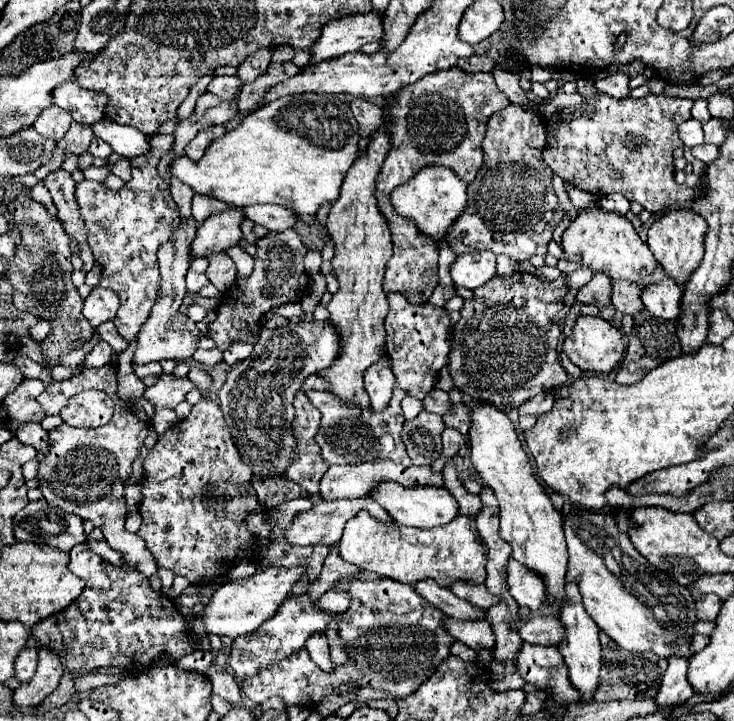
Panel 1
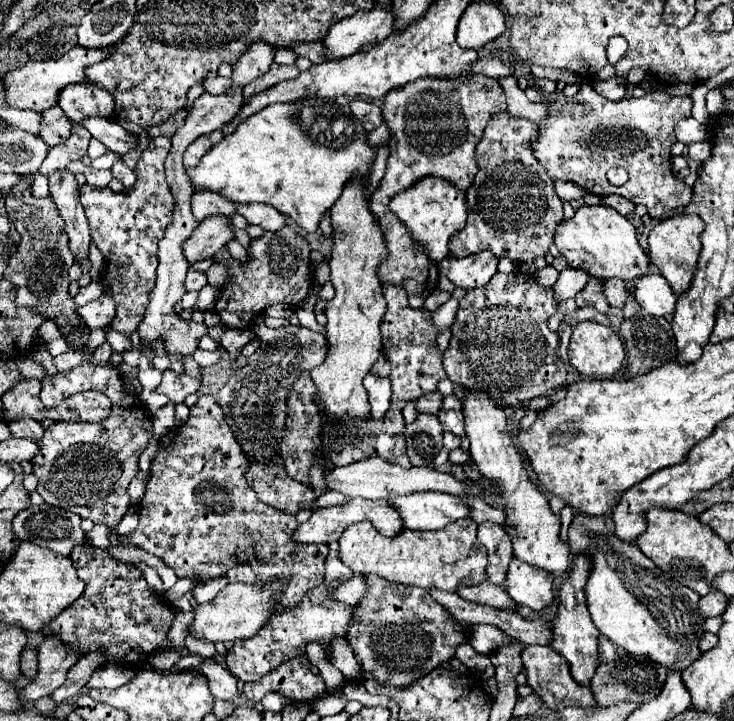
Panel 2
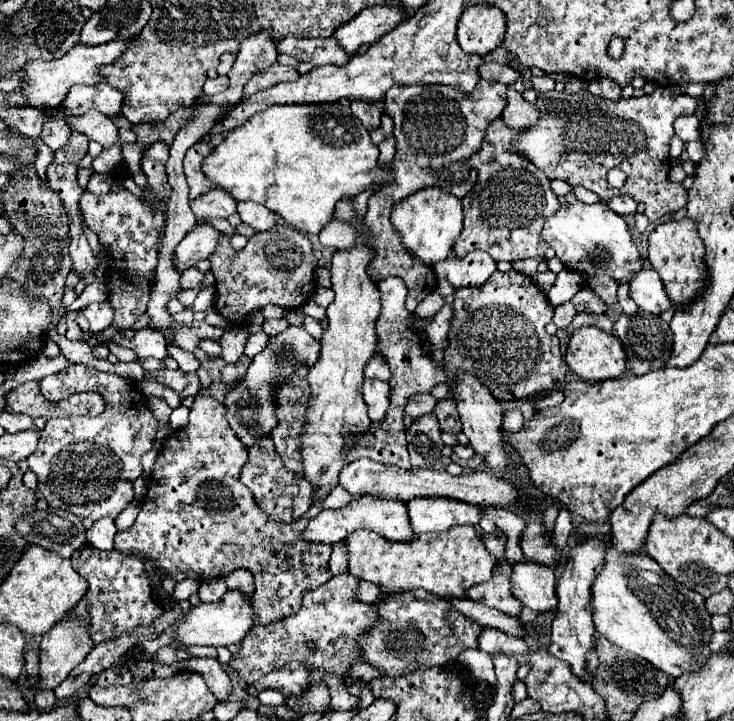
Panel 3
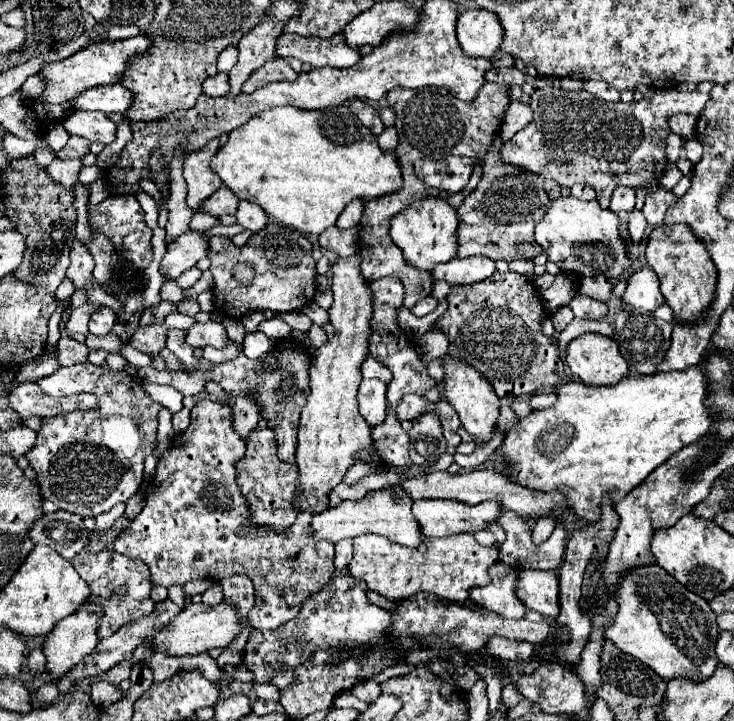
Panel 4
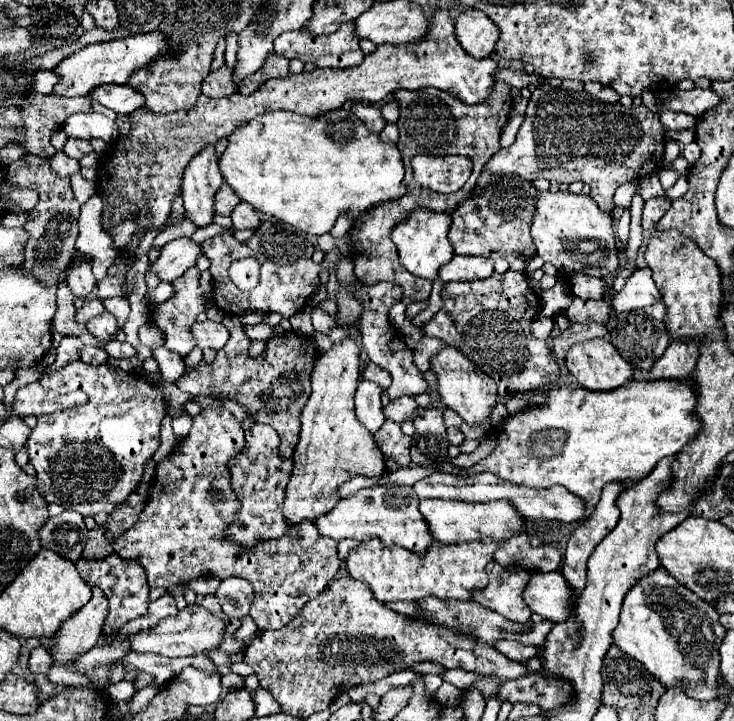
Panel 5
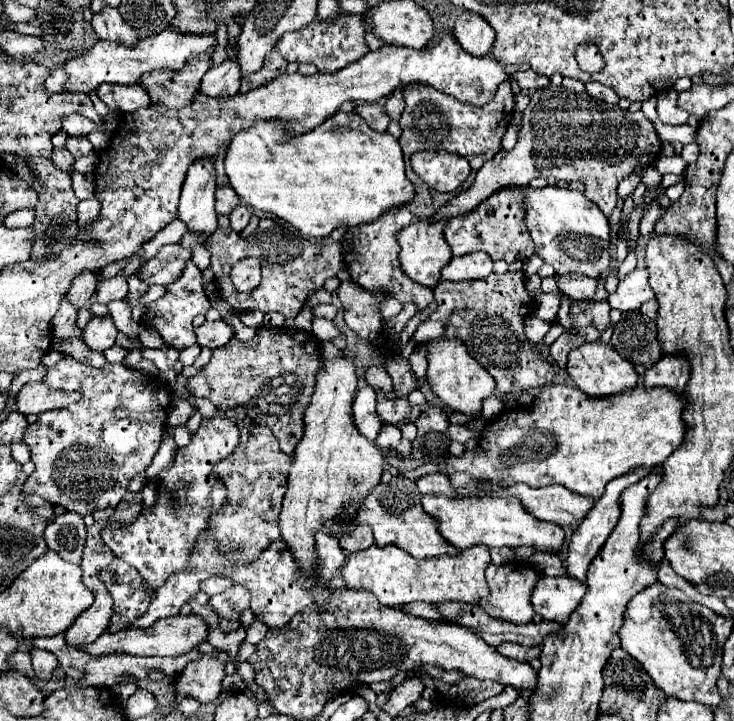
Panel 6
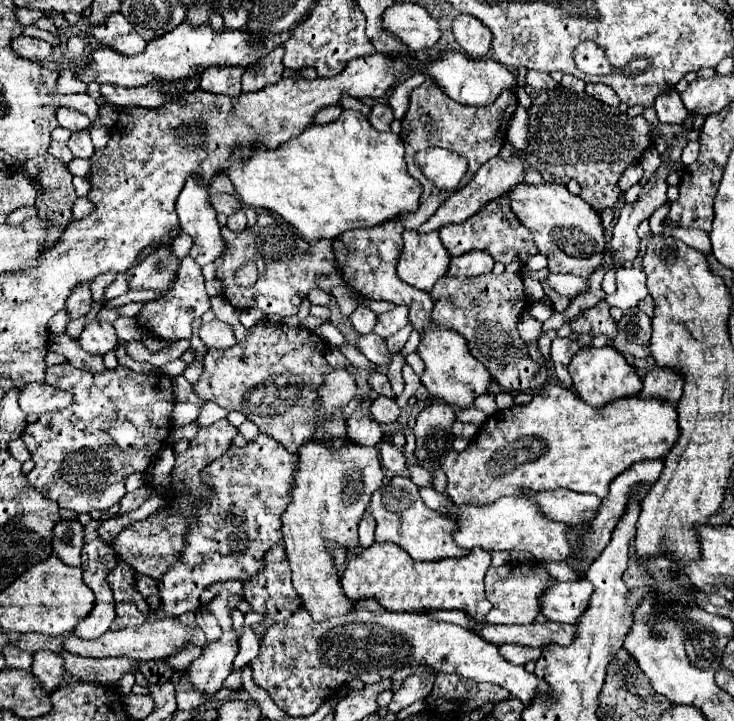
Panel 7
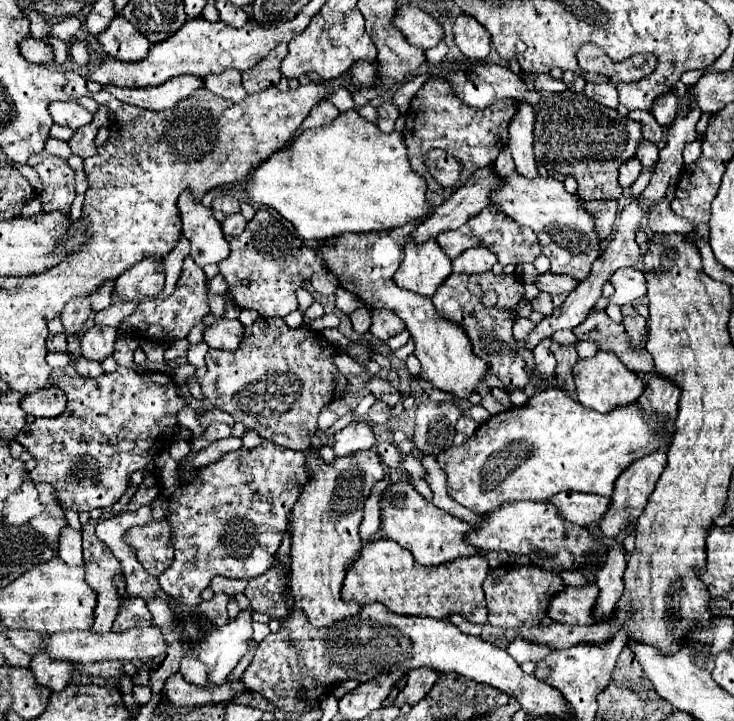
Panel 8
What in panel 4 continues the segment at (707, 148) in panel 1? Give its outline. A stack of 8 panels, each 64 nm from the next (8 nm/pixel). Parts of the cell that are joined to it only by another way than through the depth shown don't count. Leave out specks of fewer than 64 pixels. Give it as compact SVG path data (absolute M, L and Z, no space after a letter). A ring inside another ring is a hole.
M692 138L692 140L688 140L688 142L684 144L684 152L686 152L686 158L688 158L692 164L696 164L696 162L702 158L702 144Z

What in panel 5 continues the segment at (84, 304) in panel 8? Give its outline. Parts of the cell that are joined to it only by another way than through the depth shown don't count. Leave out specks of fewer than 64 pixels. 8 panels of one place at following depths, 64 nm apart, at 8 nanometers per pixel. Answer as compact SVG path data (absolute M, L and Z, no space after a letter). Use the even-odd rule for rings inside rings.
M80 262L80 264L74 264L70 270L68 270L68 280L66 284L70 286L72 294L76 298L88 298L90 292L94 290L96 286L96 278L92 274L92 266L88 262Z

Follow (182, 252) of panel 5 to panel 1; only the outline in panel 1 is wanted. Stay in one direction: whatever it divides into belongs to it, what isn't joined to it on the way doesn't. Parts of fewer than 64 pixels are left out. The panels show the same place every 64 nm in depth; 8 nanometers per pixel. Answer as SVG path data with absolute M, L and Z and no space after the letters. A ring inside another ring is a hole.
M230 208L226 212L216 212L208 216L198 226L196 238L190 244L192 258L206 258L212 252L224 252L230 246L238 244L242 238L240 220L244 218L244 212L240 208Z

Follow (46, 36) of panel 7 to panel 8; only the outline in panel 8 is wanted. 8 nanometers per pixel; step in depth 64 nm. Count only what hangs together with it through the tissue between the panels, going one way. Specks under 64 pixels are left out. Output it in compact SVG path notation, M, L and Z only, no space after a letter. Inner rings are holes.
M53 36L48 38L46 42L48 42L53 47L54 54L55 54L55 60L59 64L65 63L69 55L68 44L64 42L63 40L53 37Z

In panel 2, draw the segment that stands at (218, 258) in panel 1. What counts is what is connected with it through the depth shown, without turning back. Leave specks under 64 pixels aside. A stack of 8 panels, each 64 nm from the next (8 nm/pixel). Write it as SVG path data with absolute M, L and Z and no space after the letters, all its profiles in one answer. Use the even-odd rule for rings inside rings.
M212 264L212 268L206 272L208 282L216 288L224 288L226 278L228 278L228 268L224 264Z

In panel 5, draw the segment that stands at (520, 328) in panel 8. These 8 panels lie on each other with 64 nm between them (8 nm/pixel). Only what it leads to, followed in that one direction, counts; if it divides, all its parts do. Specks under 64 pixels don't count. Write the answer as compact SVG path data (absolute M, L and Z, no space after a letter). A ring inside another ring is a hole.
M536 316L536 318L530 322L530 332L532 332L534 338L546 340L546 338L550 336L550 330L552 330L552 320L550 320L550 318Z

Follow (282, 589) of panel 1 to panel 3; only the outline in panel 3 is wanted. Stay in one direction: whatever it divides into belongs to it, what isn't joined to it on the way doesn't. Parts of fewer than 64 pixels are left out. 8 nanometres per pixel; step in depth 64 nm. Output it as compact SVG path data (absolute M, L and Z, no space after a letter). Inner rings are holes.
M226 592L220 602L200 604L190 608L180 620L174 632L174 640L178 648L184 648L184 650L188 650L190 646L214 646L214 648L230 646L230 644L242 642L244 636L252 630L252 626L254 626L252 604L244 596L240 596L240 592Z

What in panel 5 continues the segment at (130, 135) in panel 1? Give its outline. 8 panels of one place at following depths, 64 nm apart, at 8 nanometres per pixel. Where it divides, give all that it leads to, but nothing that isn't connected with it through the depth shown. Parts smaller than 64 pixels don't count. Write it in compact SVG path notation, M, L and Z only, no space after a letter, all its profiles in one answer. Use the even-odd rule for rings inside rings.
M72 114L64 122L64 132L70 138L102 138L104 142L111 143L118 138L118 128L114 120L102 114Z

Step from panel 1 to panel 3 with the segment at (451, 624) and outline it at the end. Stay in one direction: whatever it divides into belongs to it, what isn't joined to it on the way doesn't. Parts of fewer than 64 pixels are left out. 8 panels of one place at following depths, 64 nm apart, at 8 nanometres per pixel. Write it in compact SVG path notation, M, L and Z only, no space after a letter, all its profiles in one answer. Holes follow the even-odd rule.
M486 628L480 636L480 650L496 656L496 654L506 654L506 656L520 656L530 650L524 638L508 636L506 632L500 632L496 628Z

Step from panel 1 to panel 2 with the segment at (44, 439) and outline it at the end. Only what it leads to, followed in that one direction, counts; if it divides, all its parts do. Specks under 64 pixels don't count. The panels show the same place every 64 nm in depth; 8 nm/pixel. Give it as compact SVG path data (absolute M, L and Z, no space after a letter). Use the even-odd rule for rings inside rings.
M28 418L10 420L10 422L8 422L8 428L10 428L12 436L18 436L18 438L32 438L32 440L36 440L36 442L40 442L42 436L44 436L44 428L40 426L40 422L28 420Z

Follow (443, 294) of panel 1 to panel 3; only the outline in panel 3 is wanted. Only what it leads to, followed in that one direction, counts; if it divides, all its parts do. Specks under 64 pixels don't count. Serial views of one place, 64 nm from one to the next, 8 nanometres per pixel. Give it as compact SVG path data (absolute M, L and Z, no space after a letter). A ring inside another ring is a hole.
M432 292L432 294L428 294L428 296L426 296L418 306L416 306L414 314L420 316L420 318L434 316L434 314L442 308L442 304L444 304L444 298L442 298L438 292Z

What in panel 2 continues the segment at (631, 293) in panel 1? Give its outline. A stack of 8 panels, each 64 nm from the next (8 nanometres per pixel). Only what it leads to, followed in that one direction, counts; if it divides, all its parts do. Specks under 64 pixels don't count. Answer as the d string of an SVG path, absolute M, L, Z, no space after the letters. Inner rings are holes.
M618 278L604 280L604 296L612 308L622 308L626 302L626 296L628 296L624 282L620 282Z

